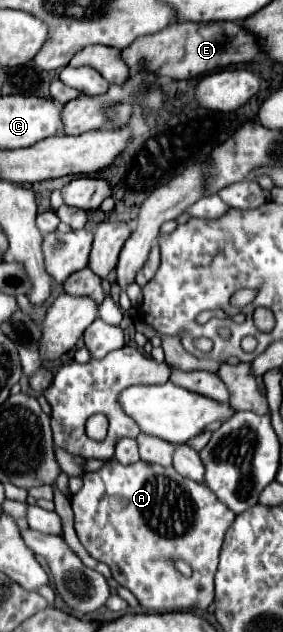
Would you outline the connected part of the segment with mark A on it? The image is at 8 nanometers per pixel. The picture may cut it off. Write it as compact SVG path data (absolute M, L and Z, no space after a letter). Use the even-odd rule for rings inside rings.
M113 457L105 461L99 471L83 475L83 487L71 497L71 503L75 513L75 531L81 545L93 559L105 563L111 569L111 577L119 585L127 587L143 607L159 611L183 611L207 609L213 603L213 575L217 571L223 537L235 521L235 513L211 491L207 491L207 487L181 477L173 467L159 467L143 461L137 461L133 465L121 465ZM169 557L181 557L191 563L193 575L179 575L175 569L171 569L171 563L167 563Z

